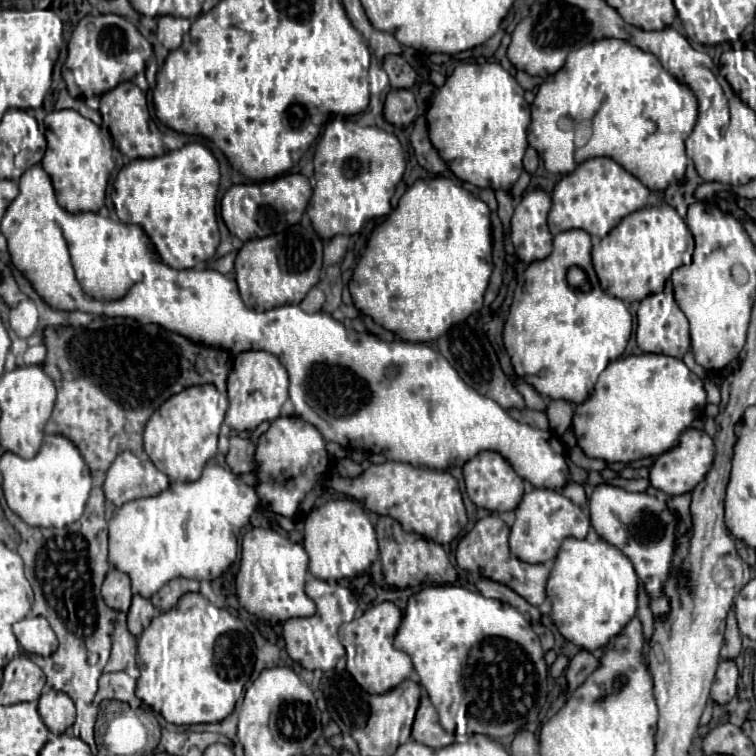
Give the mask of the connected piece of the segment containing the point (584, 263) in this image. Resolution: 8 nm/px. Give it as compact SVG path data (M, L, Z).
M586 231L558 233L552 253L528 265L504 325L504 345L516 375L548 399L584 401L606 365L624 353L632 333L632 315L624 303L606 295L598 283L591 250Z

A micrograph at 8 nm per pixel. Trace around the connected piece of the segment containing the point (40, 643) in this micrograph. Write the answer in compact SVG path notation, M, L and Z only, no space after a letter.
M30 615L30 617L14 623L12 631L14 631L18 643L22 645L22 649L28 653L48 657L58 649L58 639L44 617Z

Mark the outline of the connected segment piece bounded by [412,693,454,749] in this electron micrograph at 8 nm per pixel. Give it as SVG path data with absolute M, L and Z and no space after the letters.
M426 693L420 699L420 707L418 707L418 713L414 719L414 727L412 727L412 739L428 745L432 749L454 743L454 735L450 735L442 729L442 725L438 721L438 713Z

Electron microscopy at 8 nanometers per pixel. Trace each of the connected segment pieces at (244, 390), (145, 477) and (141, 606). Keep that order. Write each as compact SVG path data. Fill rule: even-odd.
M246 351L234 361L234 369L228 375L228 401L226 423L234 431L252 431L262 421L272 421L280 415L280 407L288 399L288 373L268 351Z
M126 451L120 453L106 471L102 489L110 503L122 507L126 501L158 495L164 487L164 479L148 457L136 457Z
M134 595L132 607L128 611L128 631L138 637L146 629L146 625L150 625L152 617L154 617L152 603L140 595Z

